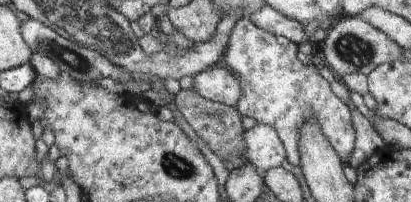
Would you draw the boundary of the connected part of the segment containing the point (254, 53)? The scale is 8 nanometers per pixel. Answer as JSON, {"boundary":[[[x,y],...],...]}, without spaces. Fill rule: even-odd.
{"boundary":[[[248,16],[237,21],[229,36],[221,65],[231,70],[240,82],[239,113],[273,126],[284,144],[289,163],[295,167],[300,165],[300,130],[307,119],[315,119],[321,125],[325,137],[333,141],[341,159],[349,160],[356,140],[351,113],[333,93],[330,83],[321,76],[319,70],[299,60],[298,51],[296,42],[262,30]]]}

